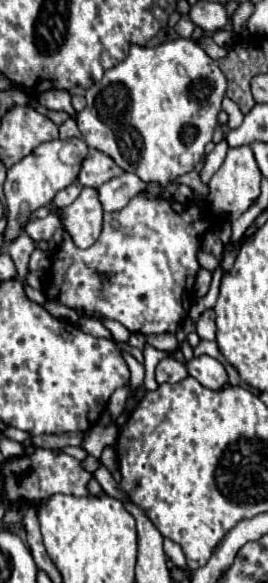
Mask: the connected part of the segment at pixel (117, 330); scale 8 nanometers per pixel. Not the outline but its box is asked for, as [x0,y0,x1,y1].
[101,320,131,344]

